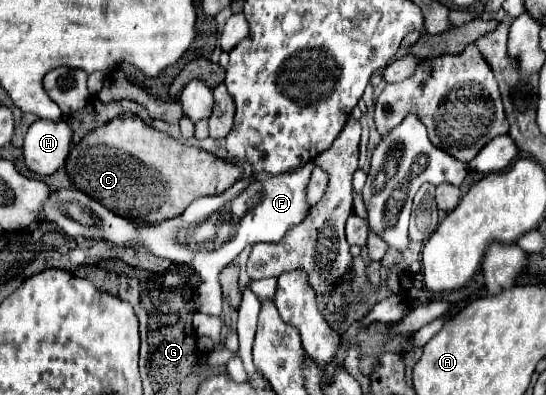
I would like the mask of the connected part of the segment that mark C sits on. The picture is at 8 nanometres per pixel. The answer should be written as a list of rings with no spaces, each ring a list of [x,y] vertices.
[[[131,113],[119,115],[111,123],[93,129],[79,145],[71,149],[67,157],[67,175],[75,183],[75,189],[85,191],[91,199],[99,201],[121,217],[145,219],[149,223],[159,223],[163,219],[181,215],[193,199],[223,193],[239,179],[241,171],[241,167],[235,167],[205,149],[181,145],[181,141],[145,125],[137,115]]]

